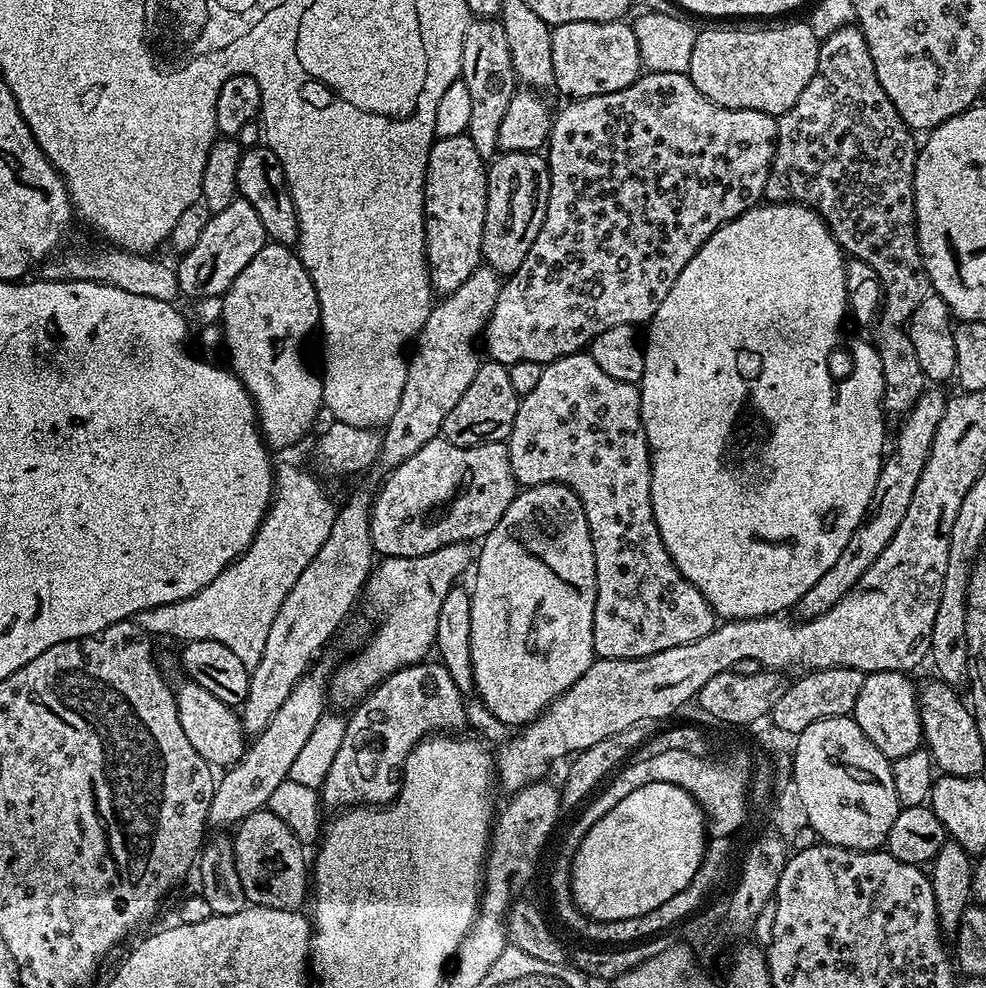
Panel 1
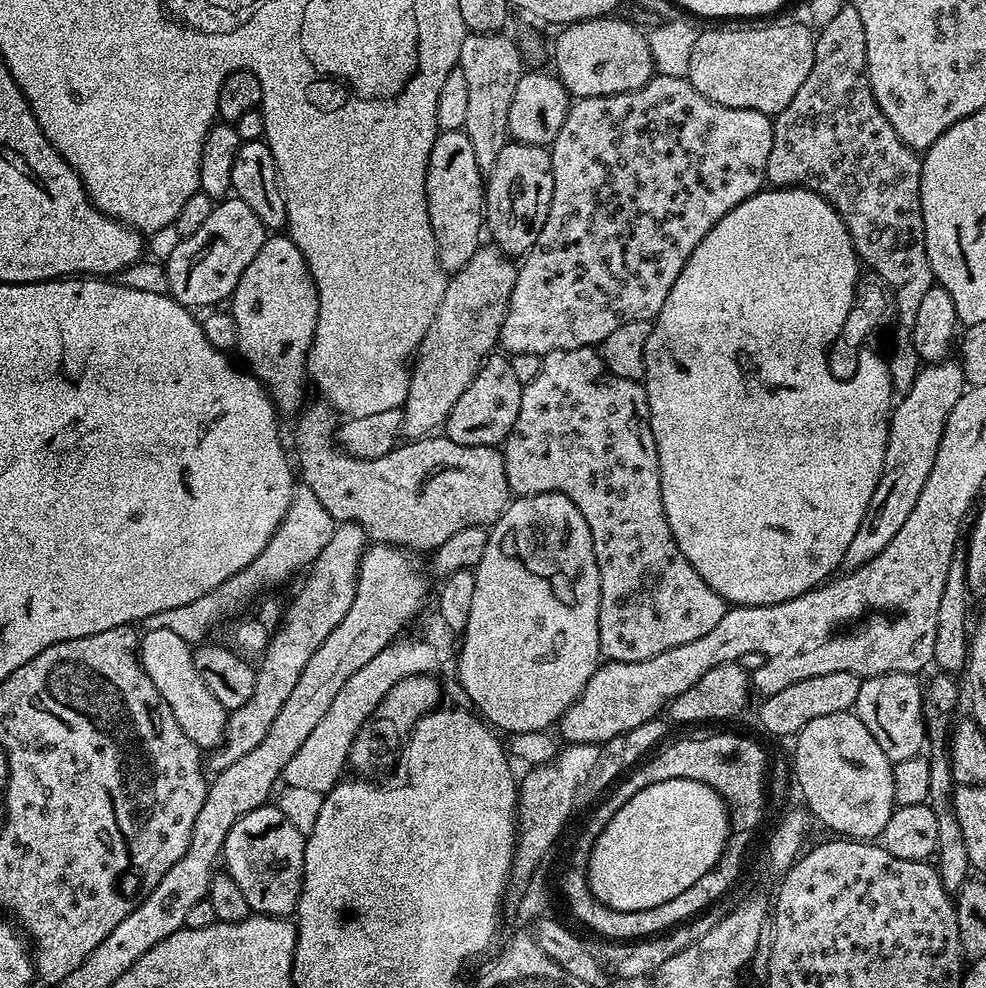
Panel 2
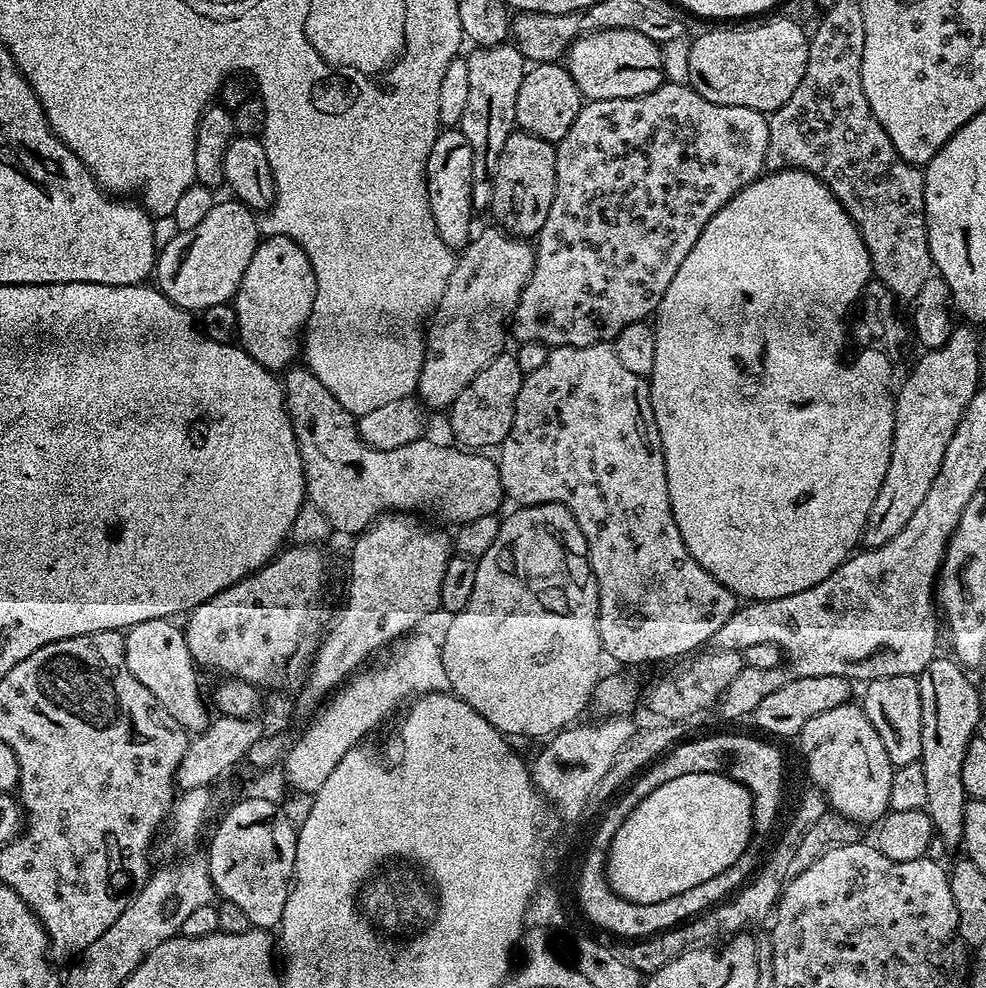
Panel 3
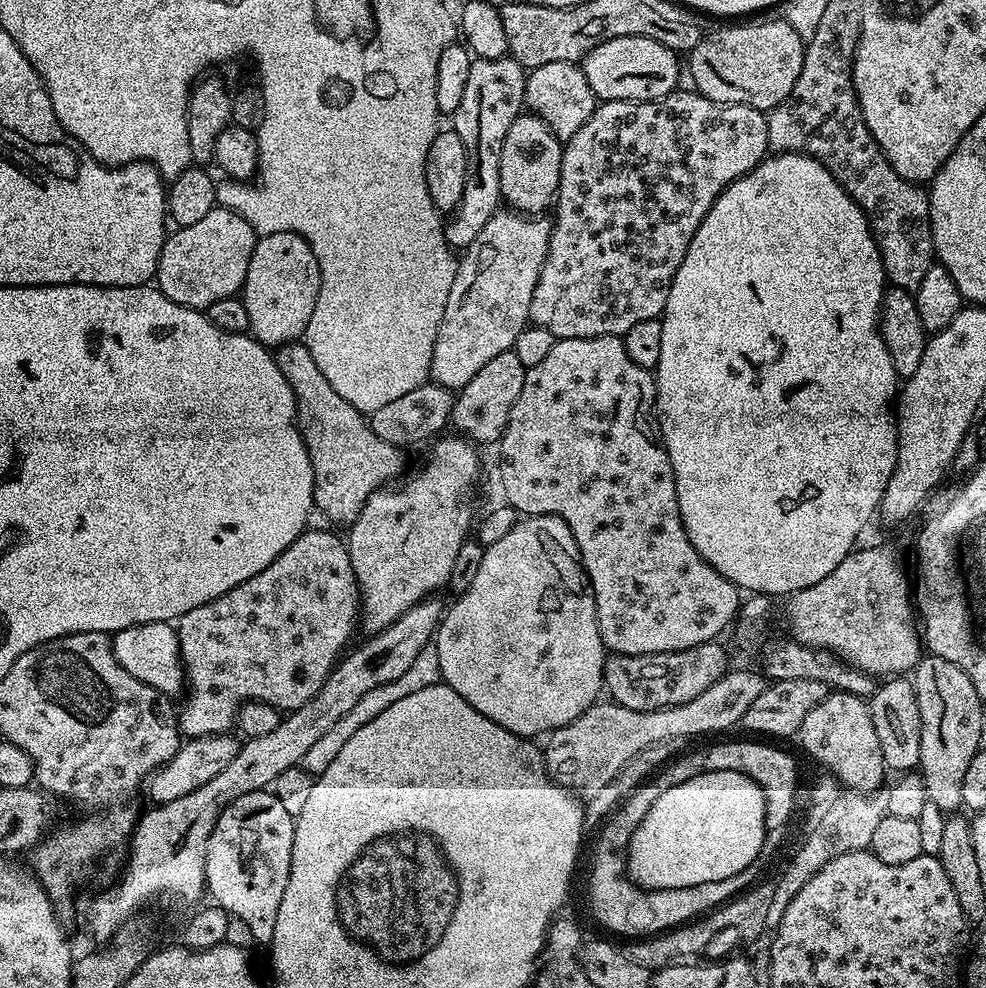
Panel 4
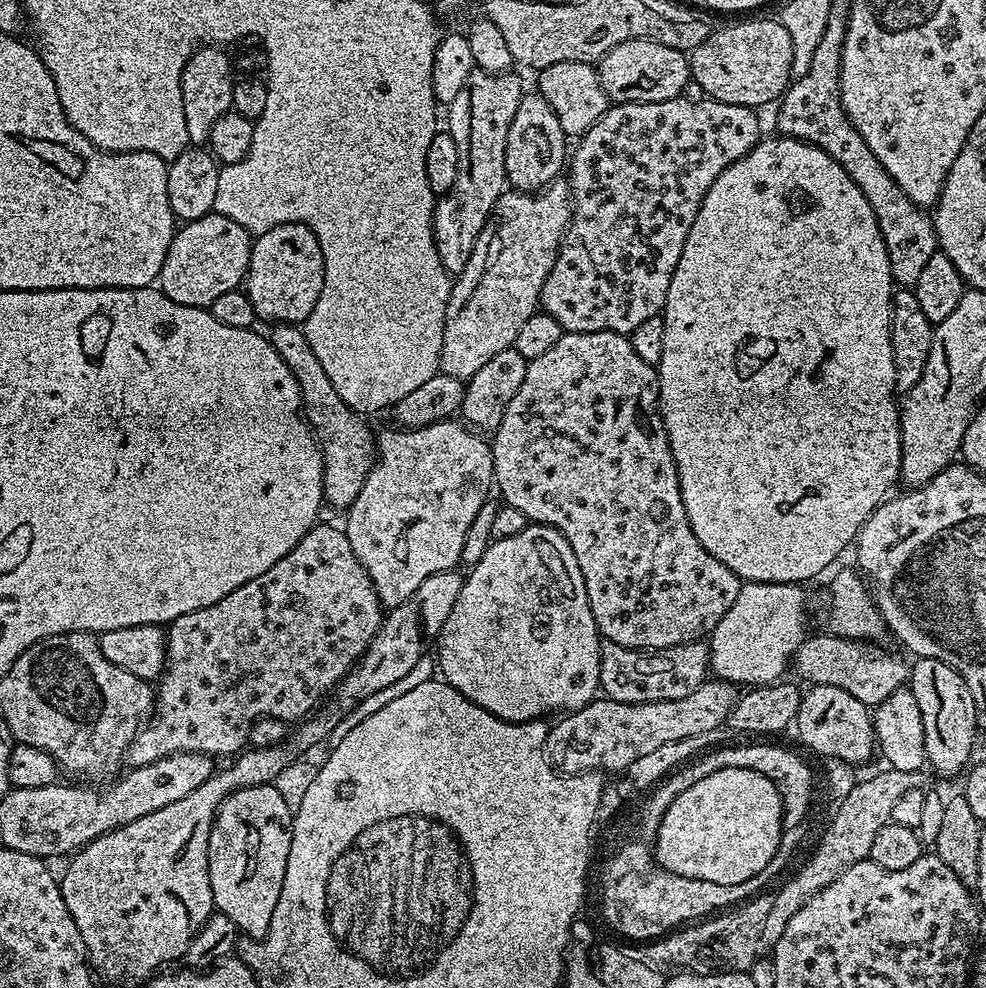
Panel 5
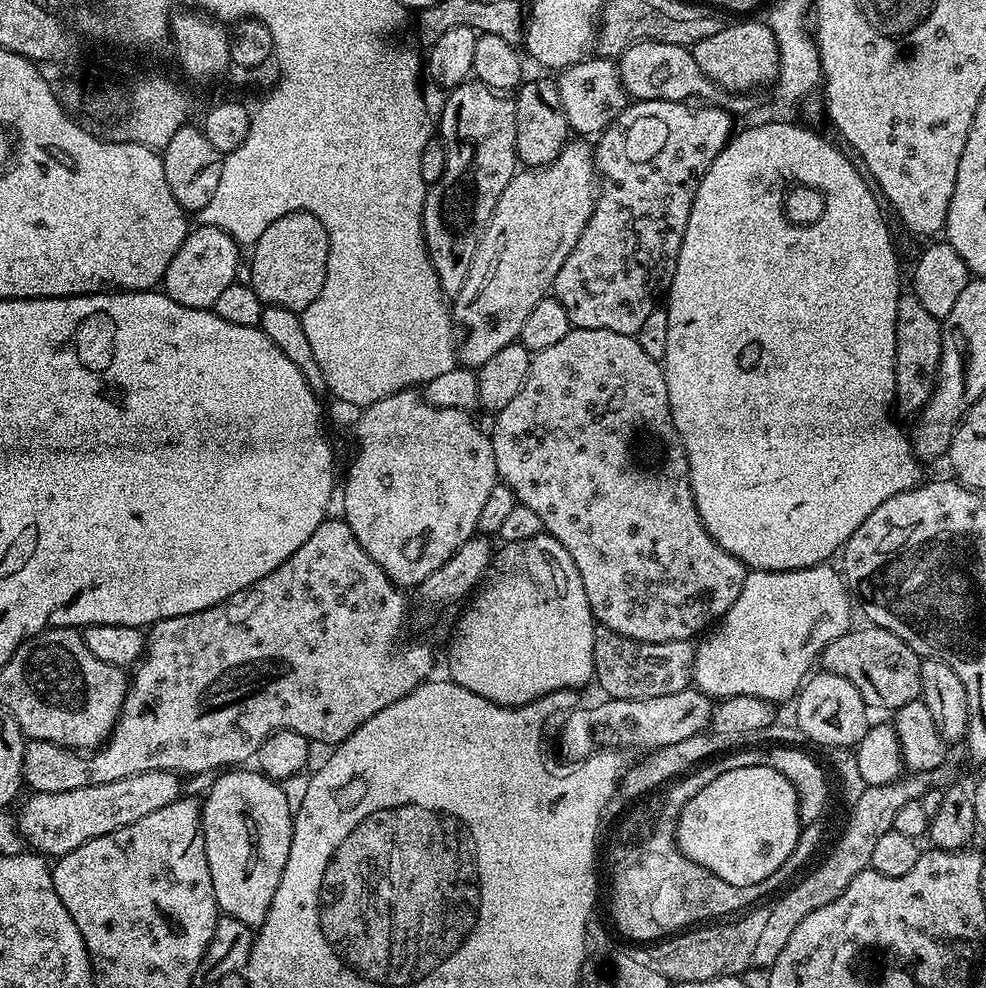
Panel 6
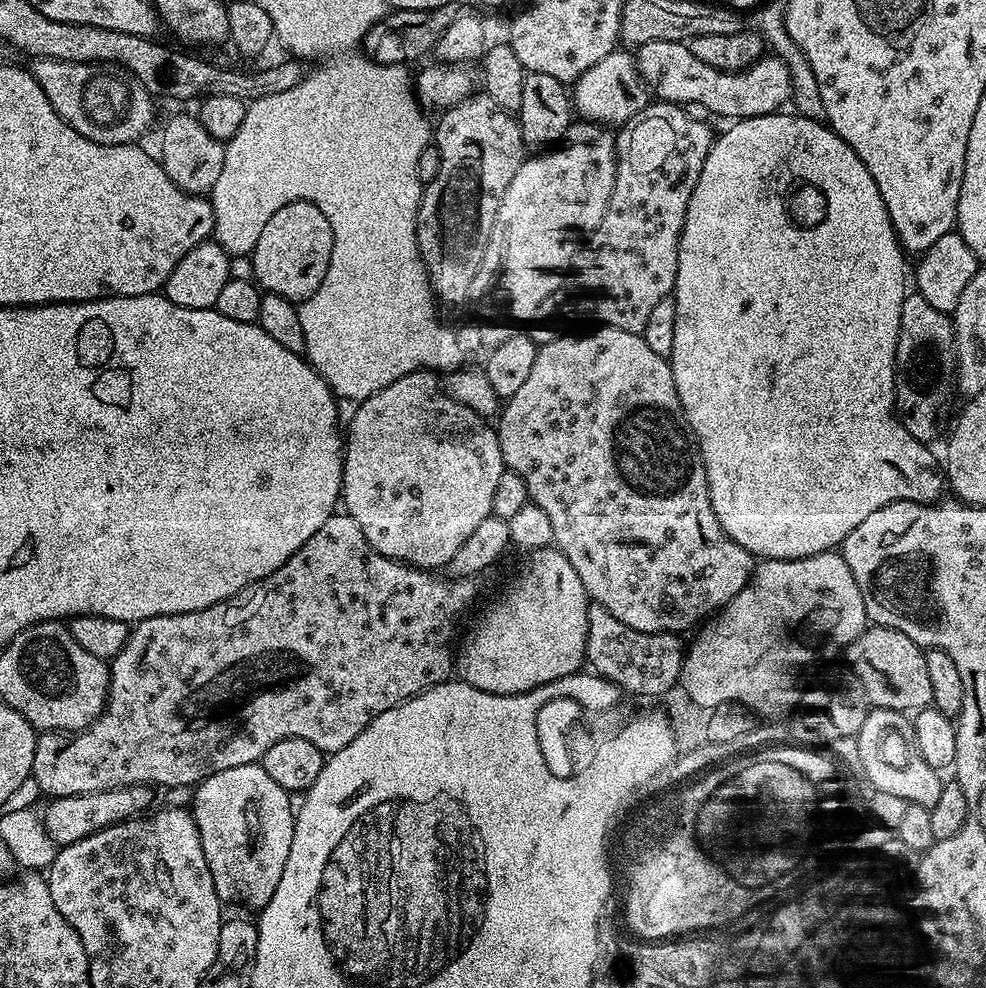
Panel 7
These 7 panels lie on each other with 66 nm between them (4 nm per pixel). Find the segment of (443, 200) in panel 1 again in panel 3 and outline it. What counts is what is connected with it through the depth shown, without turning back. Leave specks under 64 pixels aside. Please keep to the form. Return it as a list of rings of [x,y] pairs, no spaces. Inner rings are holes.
[[[459,130],[441,131],[440,137],[430,150],[430,158],[426,166],[428,193],[430,194],[430,210],[434,214],[434,226],[438,226],[438,234],[446,246],[453,250],[463,249],[473,235],[472,215],[472,151],[470,142],[466,142],[466,134]]]

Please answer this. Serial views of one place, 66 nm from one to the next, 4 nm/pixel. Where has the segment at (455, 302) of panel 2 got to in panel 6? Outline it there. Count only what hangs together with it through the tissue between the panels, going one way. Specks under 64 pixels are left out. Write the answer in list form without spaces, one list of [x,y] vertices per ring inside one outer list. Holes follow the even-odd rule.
[[[576,138],[565,144],[558,158],[543,168],[517,171],[506,190],[502,190],[502,198],[498,198],[494,214],[478,242],[474,262],[470,262],[470,274],[466,274],[466,282],[462,290],[455,293],[450,308],[459,331],[460,328],[464,331],[464,337],[459,337],[458,340],[458,360],[463,367],[478,370],[490,362],[490,358],[494,358],[502,346],[519,341],[522,325],[526,323],[530,310],[534,310],[534,306],[538,306],[538,302],[542,302],[551,293],[554,278],[558,278],[558,270],[562,270],[562,262],[566,262],[586,222],[592,217],[596,208],[597,191],[598,173],[594,148],[584,138]]]

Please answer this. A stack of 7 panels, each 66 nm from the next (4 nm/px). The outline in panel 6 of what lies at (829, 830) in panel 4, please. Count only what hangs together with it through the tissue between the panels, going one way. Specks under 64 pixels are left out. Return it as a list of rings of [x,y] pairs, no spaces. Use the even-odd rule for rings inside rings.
[[[945,760],[932,770],[919,774],[910,774],[884,785],[869,785],[862,796],[851,805],[848,820],[834,846],[825,856],[819,868],[814,869],[804,880],[795,881],[784,896],[779,895],[773,905],[768,908],[765,929],[758,937],[754,946],[753,967],[768,969],[777,960],[782,949],[790,940],[791,934],[807,914],[820,909],[824,905],[832,904],[838,894],[849,885],[862,870],[871,867],[870,857],[874,852],[874,845],[882,834],[891,831],[894,817],[906,806],[906,802],[923,799],[929,791],[957,787],[961,783],[962,772],[959,766]],[[798,882],[798,883],[797,883]],[[782,896],[782,897],[781,897]]]

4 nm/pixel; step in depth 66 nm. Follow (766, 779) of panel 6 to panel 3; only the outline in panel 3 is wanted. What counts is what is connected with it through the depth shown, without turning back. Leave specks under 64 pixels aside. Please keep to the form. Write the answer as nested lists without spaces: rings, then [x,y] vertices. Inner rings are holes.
[[[685,774],[642,798],[613,839],[614,856],[606,875],[620,895],[635,904],[653,904],[710,882],[749,851],[753,796],[731,775]]]

